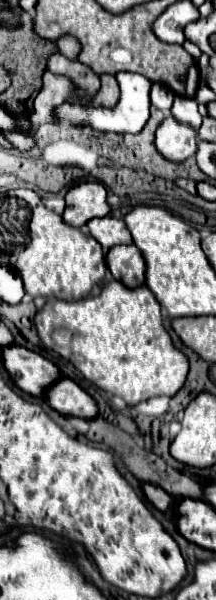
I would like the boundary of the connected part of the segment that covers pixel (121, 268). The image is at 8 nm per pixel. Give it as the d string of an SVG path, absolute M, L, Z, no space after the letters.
M115 245L107 253L107 265L117 281L125 287L139 287L145 283L145 259L135 245Z

